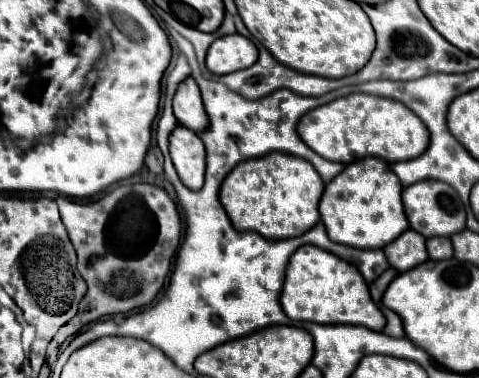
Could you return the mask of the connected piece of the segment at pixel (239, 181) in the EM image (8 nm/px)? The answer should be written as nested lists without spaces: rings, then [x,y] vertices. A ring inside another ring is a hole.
[[[273,151],[265,157],[239,163],[223,181],[219,199],[237,231],[255,231],[267,239],[299,237],[319,221],[319,199],[323,195],[323,179],[297,155]]]

